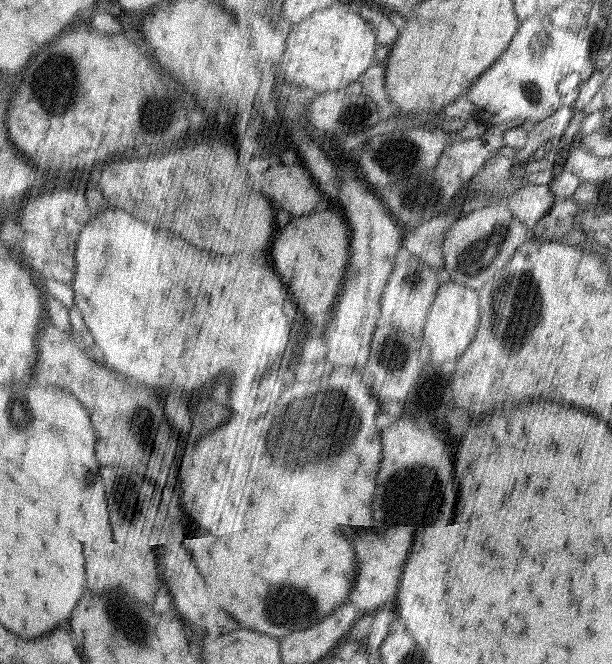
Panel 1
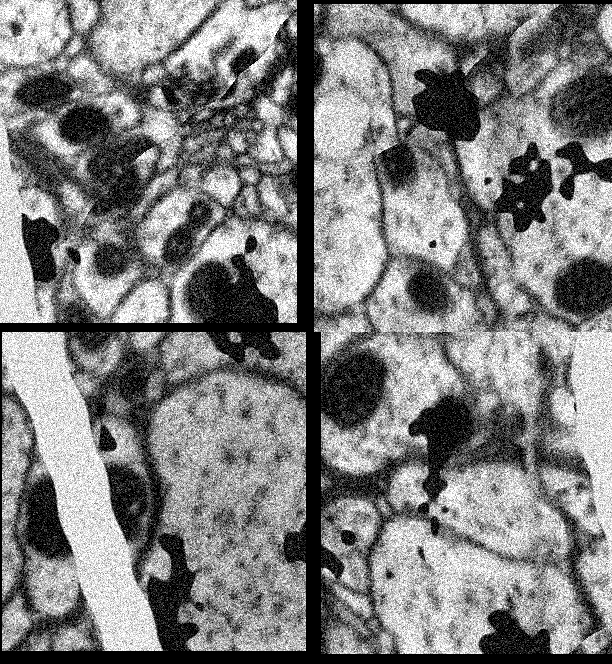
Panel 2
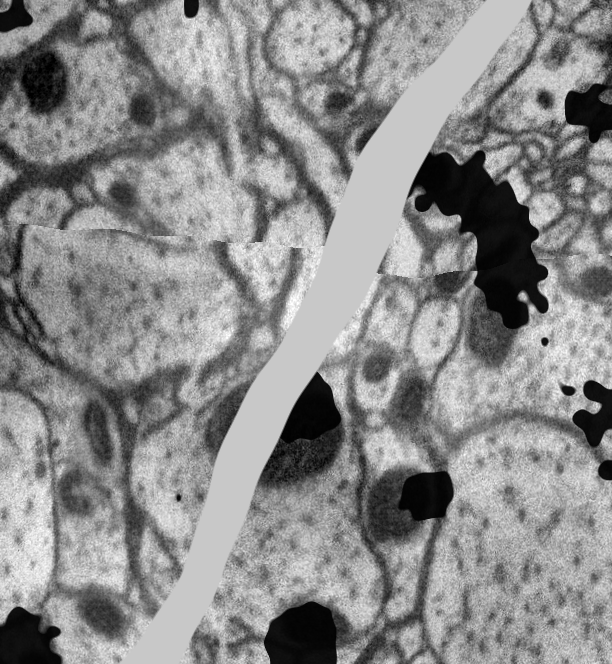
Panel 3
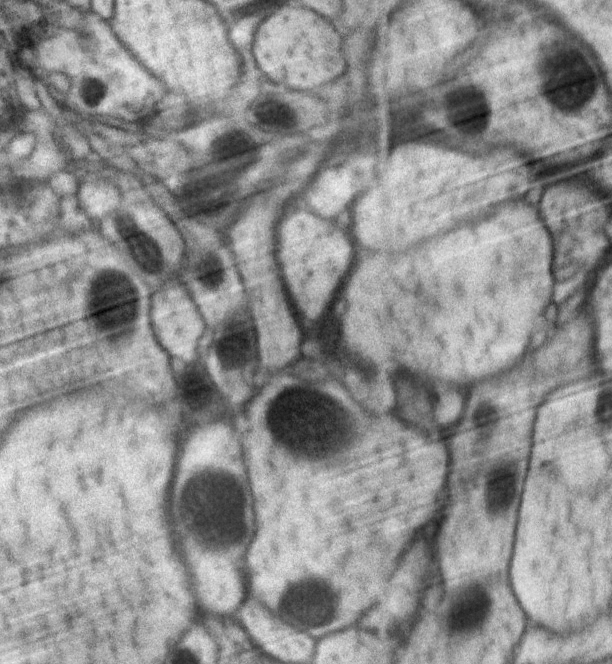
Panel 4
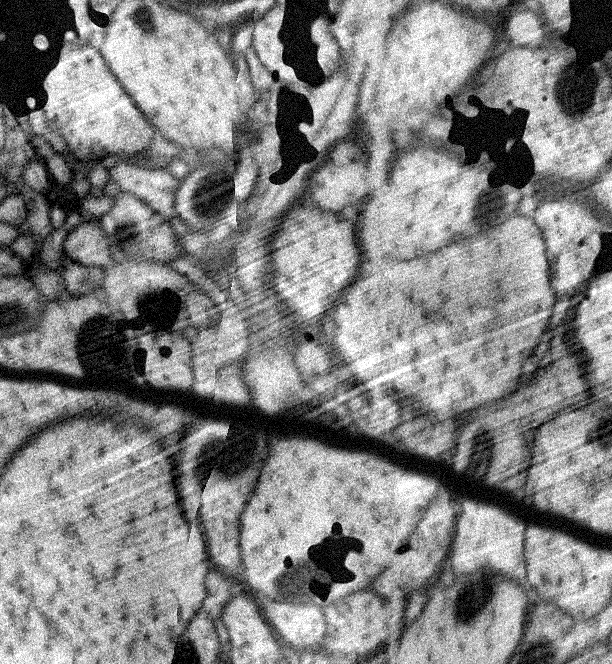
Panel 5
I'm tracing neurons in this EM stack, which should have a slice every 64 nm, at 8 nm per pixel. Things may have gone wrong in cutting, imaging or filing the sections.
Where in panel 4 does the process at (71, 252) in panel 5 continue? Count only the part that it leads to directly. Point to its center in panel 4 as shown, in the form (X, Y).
(99, 198)

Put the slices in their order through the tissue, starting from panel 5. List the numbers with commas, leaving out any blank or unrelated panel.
5, 3, 1, 4, 2

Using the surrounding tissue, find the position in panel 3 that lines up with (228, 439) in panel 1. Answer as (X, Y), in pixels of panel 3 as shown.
(176, 428)

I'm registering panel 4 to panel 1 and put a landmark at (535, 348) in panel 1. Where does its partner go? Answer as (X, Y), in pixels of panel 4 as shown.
(92, 347)

